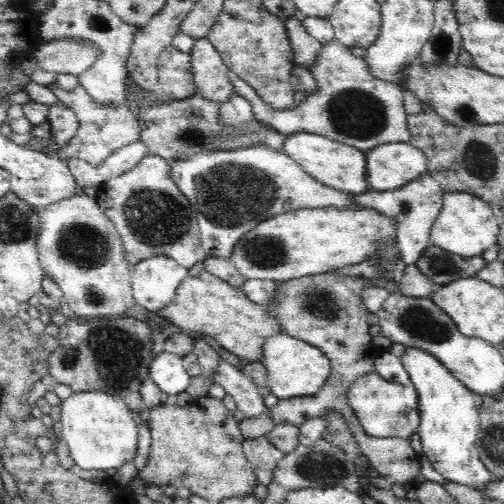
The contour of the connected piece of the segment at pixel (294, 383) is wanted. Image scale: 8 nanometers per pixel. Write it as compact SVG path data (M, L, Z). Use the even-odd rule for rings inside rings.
M286 332L267 338L261 363L267 369L267 384L271 394L279 400L317 394L328 382L332 372L331 361L323 350Z

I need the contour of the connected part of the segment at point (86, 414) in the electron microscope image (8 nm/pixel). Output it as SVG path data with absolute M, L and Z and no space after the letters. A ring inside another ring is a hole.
M101 391L74 393L61 404L62 439L66 441L70 457L84 470L119 469L136 458L139 425L132 418L132 410L119 397Z

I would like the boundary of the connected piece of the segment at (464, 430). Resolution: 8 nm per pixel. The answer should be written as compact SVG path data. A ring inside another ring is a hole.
M407 347L400 357L412 384L420 394L418 436L422 457L428 458L434 470L449 482L470 486L487 498L485 492L488 484L501 478L492 475L480 459L477 446L480 418L474 404L474 393L454 378L436 357L424 350Z

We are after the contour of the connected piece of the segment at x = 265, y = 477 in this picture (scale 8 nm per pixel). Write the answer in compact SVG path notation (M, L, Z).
M267 436L246 439L243 443L243 452L252 463L257 482L268 486L272 482L278 461L284 458L285 453L272 445Z

